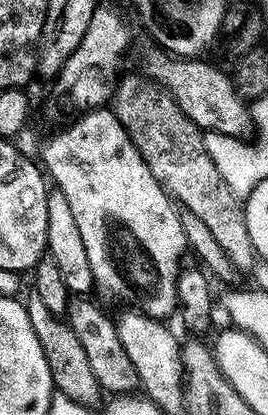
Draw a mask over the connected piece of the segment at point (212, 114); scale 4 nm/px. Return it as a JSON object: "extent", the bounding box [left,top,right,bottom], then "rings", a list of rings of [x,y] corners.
{"extent":[144,46,252,138],"rings":[[[156,46],[151,49],[144,58],[145,75],[174,99],[176,106],[184,110],[184,114],[196,127],[206,132],[219,132],[220,135],[239,138],[245,137],[246,131],[251,131],[252,121],[247,101],[239,98],[233,79],[227,73],[225,76],[217,63],[205,64],[202,58],[172,56]]]}

